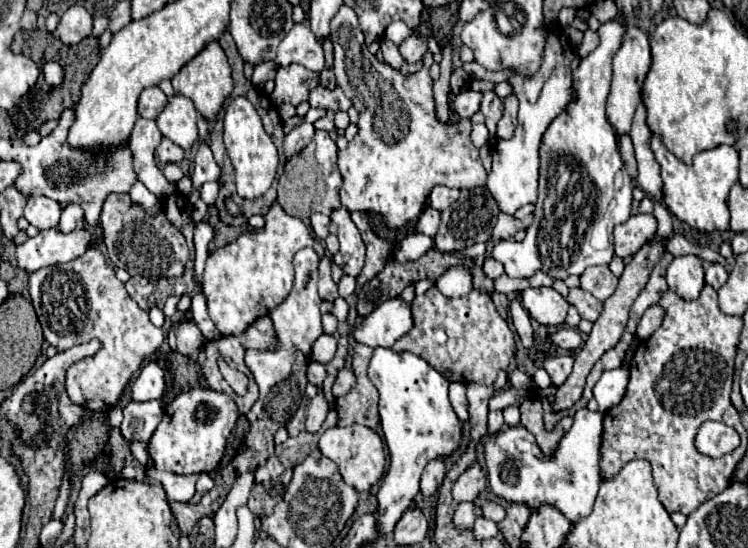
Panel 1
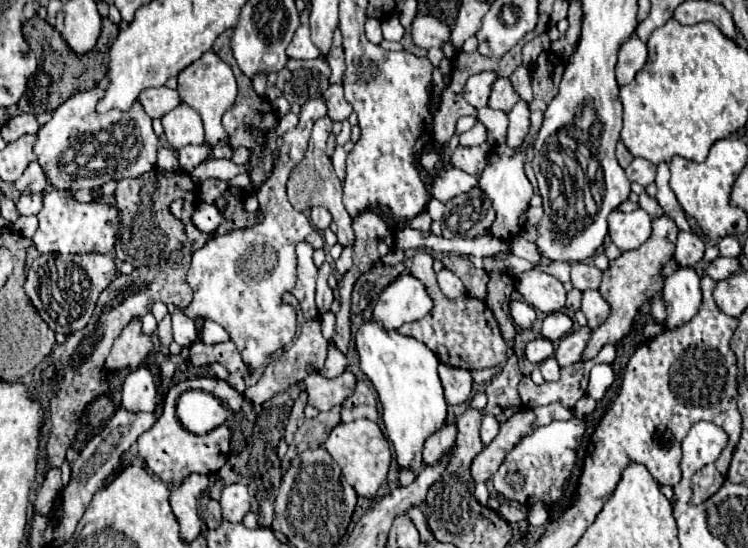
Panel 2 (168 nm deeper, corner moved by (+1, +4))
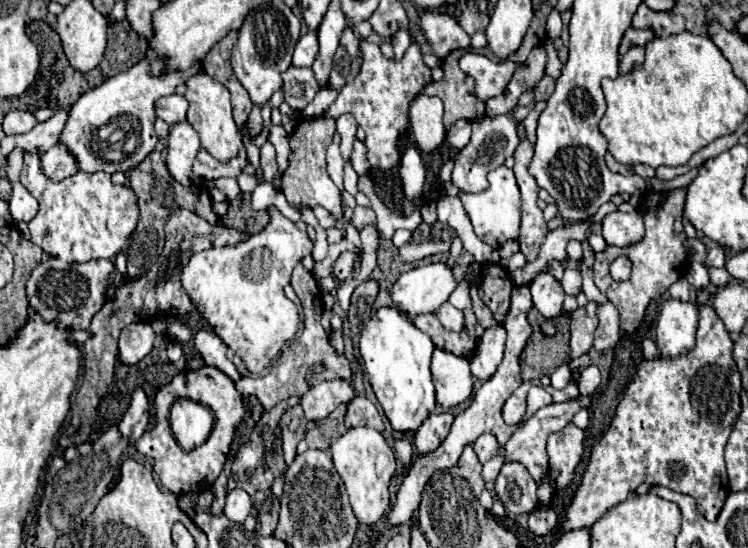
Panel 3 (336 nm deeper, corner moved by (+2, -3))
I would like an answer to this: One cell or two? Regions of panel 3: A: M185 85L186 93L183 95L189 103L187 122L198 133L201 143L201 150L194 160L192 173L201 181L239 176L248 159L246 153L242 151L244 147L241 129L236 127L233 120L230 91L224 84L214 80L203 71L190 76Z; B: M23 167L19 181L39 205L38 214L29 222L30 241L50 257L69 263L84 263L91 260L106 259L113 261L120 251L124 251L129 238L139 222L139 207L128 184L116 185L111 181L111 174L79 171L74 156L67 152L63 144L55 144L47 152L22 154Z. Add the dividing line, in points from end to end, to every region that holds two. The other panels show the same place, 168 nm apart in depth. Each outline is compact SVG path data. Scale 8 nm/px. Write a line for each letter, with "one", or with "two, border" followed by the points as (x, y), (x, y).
A: two, border (201, 147), (213, 157), (222, 161), (227, 161), (242, 151)
B: two, border (41, 155), (40, 169), (53, 181), (60, 181), (64, 177), (79, 171)

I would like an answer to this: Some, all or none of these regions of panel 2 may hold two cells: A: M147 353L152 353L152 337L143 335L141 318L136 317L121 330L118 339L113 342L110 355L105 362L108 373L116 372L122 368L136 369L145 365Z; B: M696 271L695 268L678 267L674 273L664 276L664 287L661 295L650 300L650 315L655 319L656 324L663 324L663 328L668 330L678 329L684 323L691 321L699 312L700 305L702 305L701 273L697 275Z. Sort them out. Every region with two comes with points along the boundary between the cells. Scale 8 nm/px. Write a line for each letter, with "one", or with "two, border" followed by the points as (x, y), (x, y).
A: one
B: two, border (661, 295), (665, 309), (663, 323)

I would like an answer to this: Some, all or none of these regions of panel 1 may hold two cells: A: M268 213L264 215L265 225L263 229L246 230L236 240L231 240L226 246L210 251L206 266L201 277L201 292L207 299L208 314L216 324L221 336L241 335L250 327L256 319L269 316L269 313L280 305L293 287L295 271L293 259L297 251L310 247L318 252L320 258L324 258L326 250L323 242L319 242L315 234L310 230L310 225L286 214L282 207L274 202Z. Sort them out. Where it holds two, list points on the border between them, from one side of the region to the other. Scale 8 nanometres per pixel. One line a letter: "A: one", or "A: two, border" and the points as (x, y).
A: one

